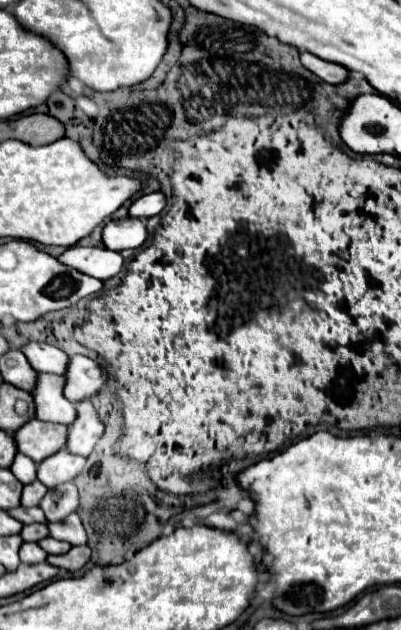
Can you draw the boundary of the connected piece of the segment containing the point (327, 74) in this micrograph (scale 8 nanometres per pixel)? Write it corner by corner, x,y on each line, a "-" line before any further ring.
303,51
301,53
301,63
313,71
317,77
321,77
323,81
327,83
333,83
333,85
339,85
339,83
345,83
349,79
349,73
343,65
339,63
329,63
325,59
319,59
317,55
311,55
309,51

